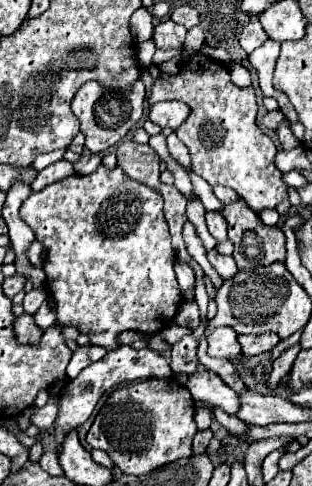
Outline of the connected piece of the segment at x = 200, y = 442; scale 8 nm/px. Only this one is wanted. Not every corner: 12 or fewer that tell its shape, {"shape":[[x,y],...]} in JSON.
{"shape":[[211,430],[197,432],[193,438],[193,454],[205,454]]}

